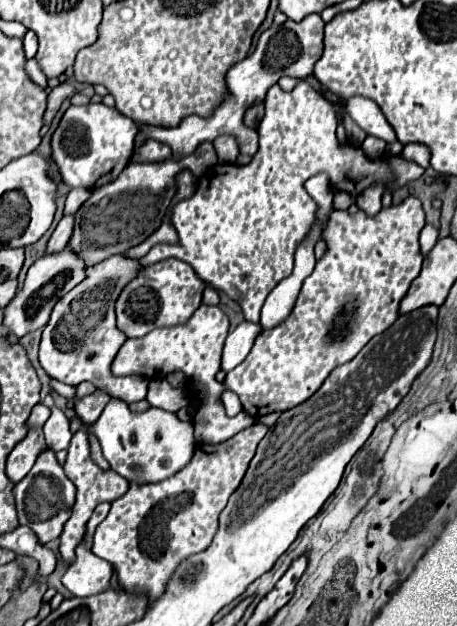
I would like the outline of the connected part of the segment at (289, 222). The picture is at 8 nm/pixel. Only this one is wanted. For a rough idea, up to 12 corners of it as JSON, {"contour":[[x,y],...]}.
{"contour":[[307,82],[265,96],[259,150],[175,204],[179,258],[259,323],[317,202],[425,170],[339,142]]}

